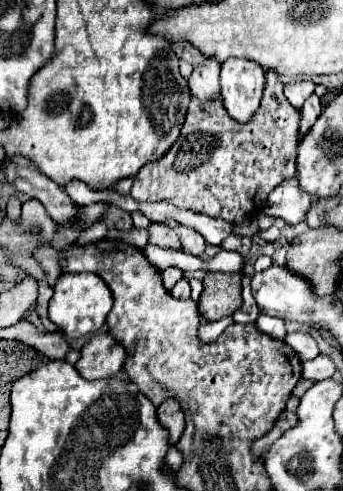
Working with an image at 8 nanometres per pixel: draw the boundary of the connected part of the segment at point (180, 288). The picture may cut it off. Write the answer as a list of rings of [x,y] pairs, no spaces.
[[[181,278],[181,280],[179,280],[175,286],[173,286],[173,290],[171,290],[171,296],[179,298],[179,300],[187,300],[187,298],[191,296],[191,286],[189,286],[187,278]]]

